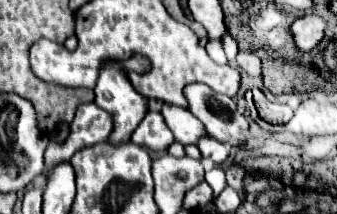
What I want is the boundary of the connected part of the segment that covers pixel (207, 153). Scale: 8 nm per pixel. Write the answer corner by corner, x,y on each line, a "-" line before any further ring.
206,138
206,140
200,140
198,142
198,148
200,148
200,152
202,152
202,158
206,158
208,162
212,162
212,164
216,164
216,166
222,166
222,164
226,164
226,160
228,160
228,154
230,154
230,150
226,148
226,144
220,144
218,140
214,140
214,138

